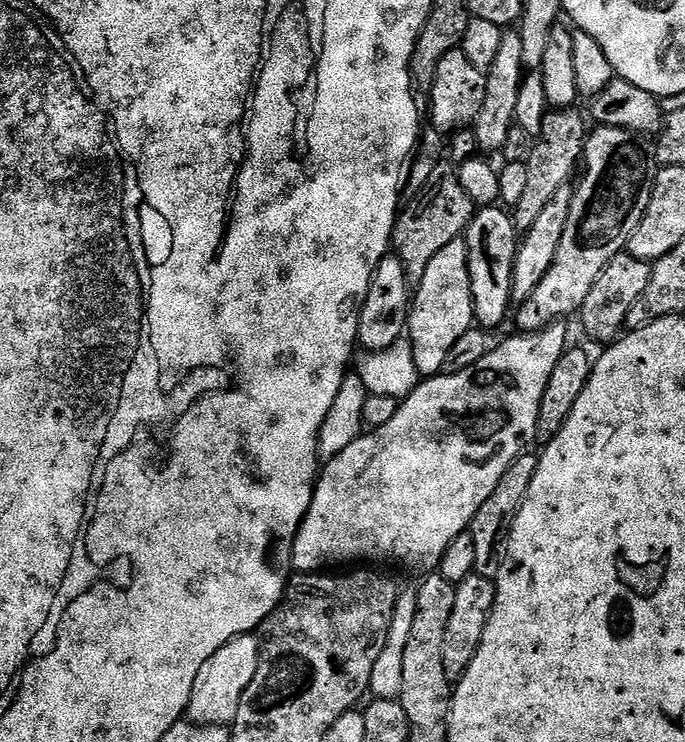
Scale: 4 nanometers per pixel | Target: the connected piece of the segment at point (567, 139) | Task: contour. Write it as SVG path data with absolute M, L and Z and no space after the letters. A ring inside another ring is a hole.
M552 110L545 116L539 137L527 153L526 186L522 189L522 198L514 205L517 233L529 232L538 214L542 214L546 206L550 206L554 194L558 194L558 190L565 187L577 175L578 165L584 155L585 139L584 120L576 110Z

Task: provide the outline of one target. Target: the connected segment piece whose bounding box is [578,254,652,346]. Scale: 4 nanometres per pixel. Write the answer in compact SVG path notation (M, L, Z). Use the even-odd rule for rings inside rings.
M621 254L610 258L598 274L598 282L590 286L590 294L586 294L586 302L582 302L578 319L584 327L584 332L592 340L597 340L600 346L607 346L617 339L625 331L630 314L630 306L646 294L646 286L650 286L650 274L652 264L646 260L639 260L627 254Z

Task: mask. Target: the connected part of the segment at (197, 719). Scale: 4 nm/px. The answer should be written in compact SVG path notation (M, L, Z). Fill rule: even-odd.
M255 635L236 636L226 642L226 646L222 646L214 658L206 658L206 662L202 662L202 670L198 670L198 678L194 678L194 690L190 694L186 713L191 723L210 726L230 726L234 723L242 694L246 694L246 686L254 682L260 661L260 646L261 641Z

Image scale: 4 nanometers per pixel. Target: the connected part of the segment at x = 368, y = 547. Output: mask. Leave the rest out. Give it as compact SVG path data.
M557 322L540 332L515 334L516 336L502 341L501 344L499 341L493 347L492 352L486 354L486 358L482 358L482 362L474 362L474 366L461 372L433 376L418 383L407 397L399 401L400 409L381 428L376 428L373 432L365 431L354 442L350 442L350 446L346 446L346 450L342 450L342 454L327 461L319 469L316 489L312 492L310 510L305 514L303 522L300 523L300 529L292 543L291 567L300 574L320 574L331 569L328 568L331 564L352 566L355 565L352 564L355 560L377 560L380 564L401 564L402 567L409 568L412 572L420 572L419 574L435 573L442 562L442 554L446 554L446 546L450 546L450 542L454 542L454 538L458 538L458 534L471 529L474 514L478 514L478 506L482 506L482 502L486 502L486 498L490 498L490 494L494 494L494 486L498 486L502 474L506 474L506 470L510 470L512 463L527 449L524 447L535 441L538 410L542 406L542 394L546 394L546 382L550 382L550 373L553 372L558 358L562 358L562 354L570 344L568 328L564 324L567 323Z

